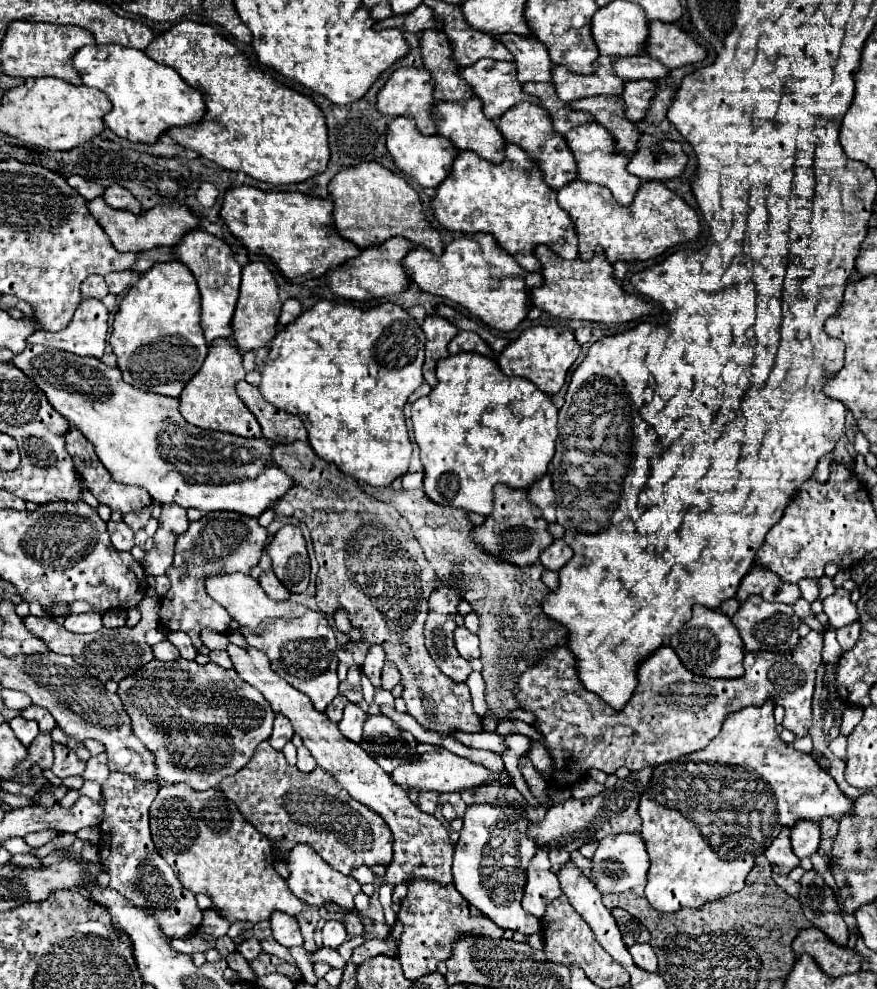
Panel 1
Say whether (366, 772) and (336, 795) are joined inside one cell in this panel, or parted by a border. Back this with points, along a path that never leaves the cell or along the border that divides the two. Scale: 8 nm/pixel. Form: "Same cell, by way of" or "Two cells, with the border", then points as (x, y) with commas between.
Two cells, with the border (318, 766), (331, 773), (339, 782), (339, 785), (342, 785), (343, 789), (346, 789), (353, 799), (374, 809), (375, 813), (378, 813), (388, 825)

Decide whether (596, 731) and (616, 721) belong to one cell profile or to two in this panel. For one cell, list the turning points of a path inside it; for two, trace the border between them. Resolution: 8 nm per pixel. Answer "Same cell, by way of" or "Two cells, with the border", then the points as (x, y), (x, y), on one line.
Same cell, by way of (615, 721)

